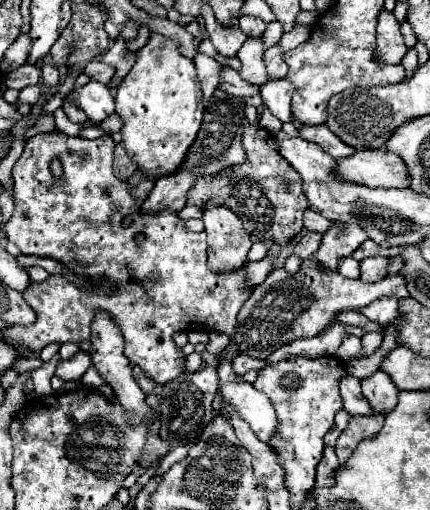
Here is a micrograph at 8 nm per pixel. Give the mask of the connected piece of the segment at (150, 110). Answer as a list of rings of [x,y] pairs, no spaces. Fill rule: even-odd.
[[[150,33],[148,43],[136,53],[136,63],[122,81],[116,91],[116,115],[122,119],[122,147],[130,159],[134,159],[140,173],[150,179],[160,179],[162,175],[170,175],[182,165],[186,151],[196,139],[196,133],[202,123],[202,97],[200,97],[200,81],[196,77],[196,67],[192,59],[180,55],[178,45],[172,39],[166,39],[158,33]]]

